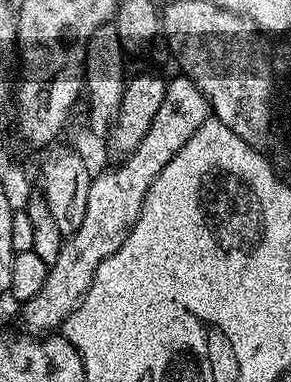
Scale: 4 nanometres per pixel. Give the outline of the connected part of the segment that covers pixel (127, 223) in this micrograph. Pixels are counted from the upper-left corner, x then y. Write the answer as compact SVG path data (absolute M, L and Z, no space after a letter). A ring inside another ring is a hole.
M176 74L173 80L166 83L166 98L162 98L162 107L154 114L154 122L150 122L150 130L138 142L133 152L123 157L116 172L104 172L93 175L90 195L86 202L86 218L82 226L72 236L65 239L62 250L58 250L58 258L50 265L46 274L46 283L42 290L34 294L34 298L23 301L20 316L29 333L52 334L63 325L63 322L75 308L80 305L82 298L90 290L90 282L94 282L94 274L98 266L110 254L126 242L130 230L138 222L140 211L144 205L146 194L158 178L158 174L194 138L194 130L210 119L208 99L202 94L196 83L190 77Z

